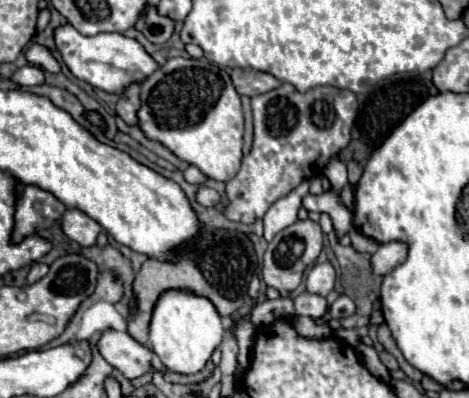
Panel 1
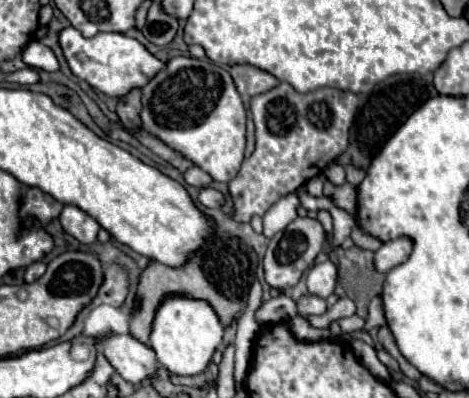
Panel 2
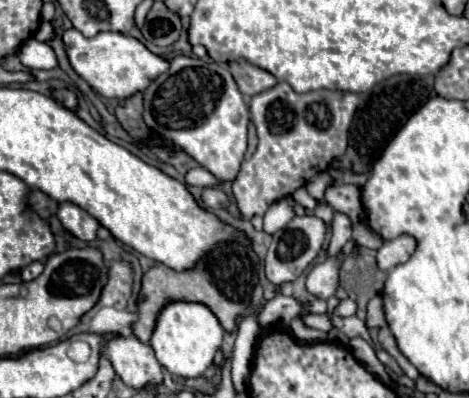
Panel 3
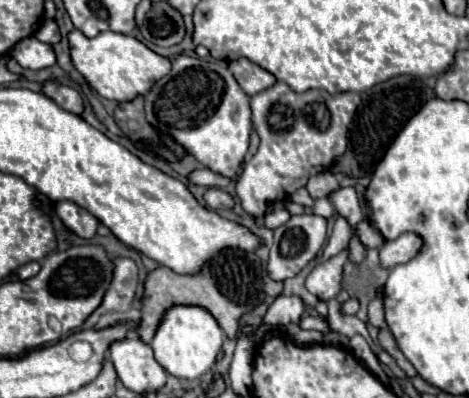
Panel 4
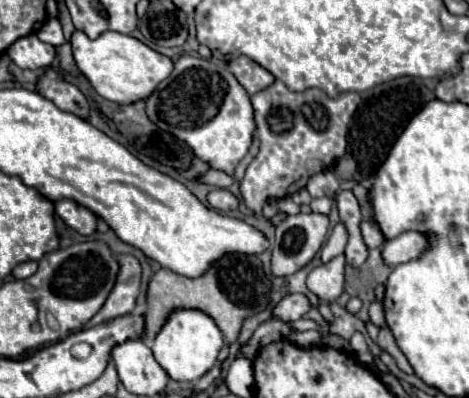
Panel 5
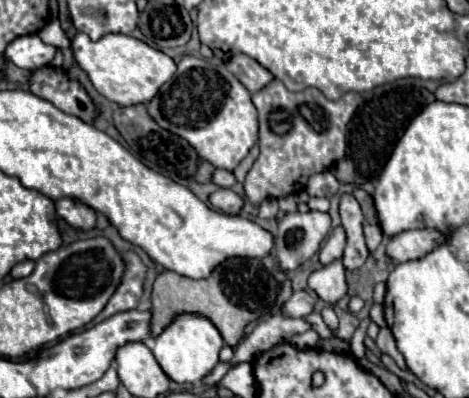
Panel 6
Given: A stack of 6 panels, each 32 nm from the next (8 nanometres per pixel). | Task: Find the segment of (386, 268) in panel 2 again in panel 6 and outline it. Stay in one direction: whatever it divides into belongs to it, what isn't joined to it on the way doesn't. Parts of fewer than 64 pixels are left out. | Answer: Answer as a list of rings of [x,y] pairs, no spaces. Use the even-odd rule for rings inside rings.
[[[408,230],[390,238],[386,246],[386,256],[392,264],[402,264],[408,260],[418,260],[428,254],[440,242],[436,230]]]

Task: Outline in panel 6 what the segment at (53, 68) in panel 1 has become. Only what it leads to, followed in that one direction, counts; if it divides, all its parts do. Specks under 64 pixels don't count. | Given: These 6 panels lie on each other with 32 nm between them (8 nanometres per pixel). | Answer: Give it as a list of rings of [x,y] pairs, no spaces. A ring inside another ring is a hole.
[[[26,34],[16,38],[12,44],[8,44],[4,56],[14,62],[18,68],[24,70],[36,70],[42,66],[48,66],[56,54],[56,48],[50,44],[44,44],[38,34]]]

